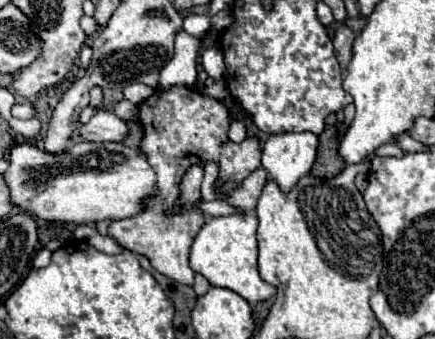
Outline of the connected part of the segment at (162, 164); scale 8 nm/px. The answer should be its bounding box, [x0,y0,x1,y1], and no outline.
[108,87,260,285]

